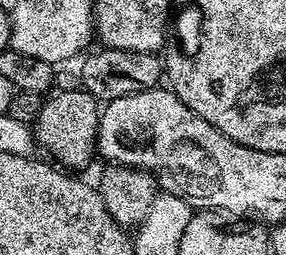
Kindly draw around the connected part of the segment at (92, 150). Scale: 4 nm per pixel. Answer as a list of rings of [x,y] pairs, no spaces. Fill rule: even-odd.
[[[84,89],[72,92],[59,91],[51,94],[49,98],[43,102],[37,118],[33,120],[33,138],[39,148],[42,146],[55,159],[53,162],[59,168],[82,167],[96,155],[100,118],[99,100]]]

